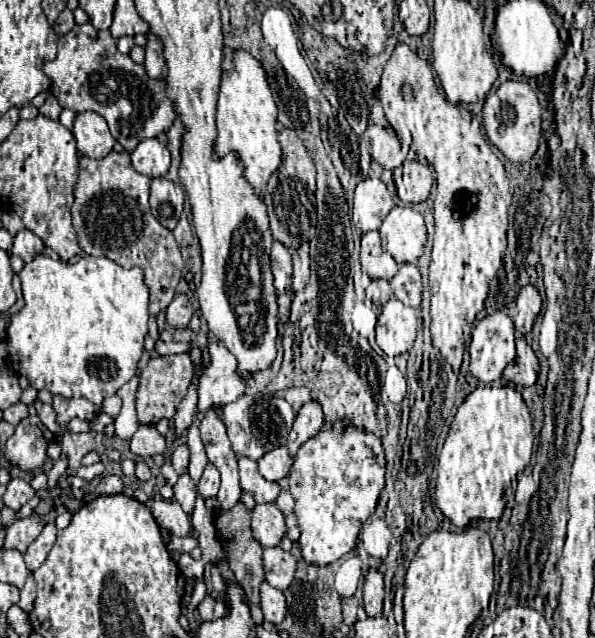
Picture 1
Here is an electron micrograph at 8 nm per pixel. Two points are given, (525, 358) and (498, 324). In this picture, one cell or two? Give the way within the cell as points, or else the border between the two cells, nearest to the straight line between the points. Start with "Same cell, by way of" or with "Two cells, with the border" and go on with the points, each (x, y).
Two cells, with the border (502, 378), (504, 368), (516, 357), (515, 339), (518, 334)

